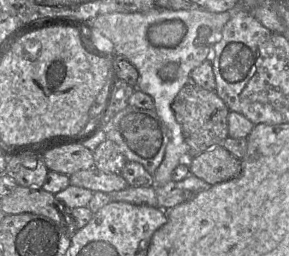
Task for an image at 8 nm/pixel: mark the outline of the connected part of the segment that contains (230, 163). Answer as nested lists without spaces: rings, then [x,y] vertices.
[[[221,145],[189,158],[187,161],[190,174],[202,179],[208,185],[229,181],[242,171],[241,160]]]

